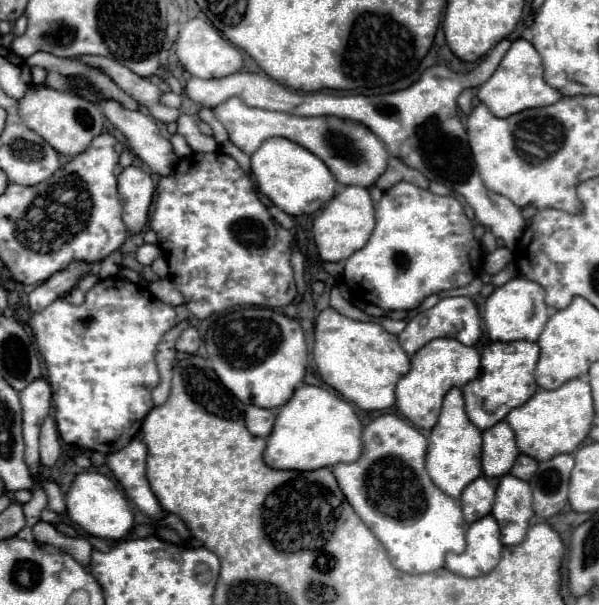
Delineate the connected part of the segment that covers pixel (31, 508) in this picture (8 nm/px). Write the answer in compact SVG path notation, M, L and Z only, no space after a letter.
M41 486L33 488L33 498L23 504L23 512L25 512L25 518L27 518L27 526L33 526L41 520L41 512L47 508L47 494Z

